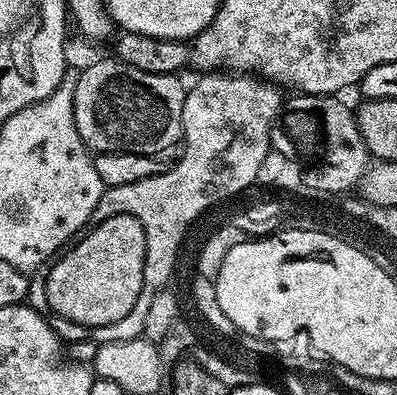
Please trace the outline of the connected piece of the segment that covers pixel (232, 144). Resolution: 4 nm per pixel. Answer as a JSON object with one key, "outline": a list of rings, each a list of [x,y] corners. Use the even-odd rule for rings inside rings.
{"outline":[[[227,70],[198,77],[199,84],[187,88],[183,107],[183,145],[181,155],[166,172],[146,176],[137,182],[106,187],[91,215],[96,223],[119,215],[132,215],[141,222],[145,234],[144,280],[140,296],[129,314],[111,325],[91,328],[74,324],[69,318],[52,315],[51,328],[60,341],[83,344],[92,340],[98,346],[142,337],[145,313],[155,293],[168,287],[167,279],[175,272],[179,243],[187,227],[206,208],[218,200],[227,200],[243,192],[259,176],[271,149],[271,132],[280,119],[279,107],[284,93],[276,85],[254,74],[232,74]],[[280,92],[280,93],[279,93]]]}

